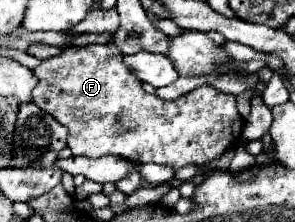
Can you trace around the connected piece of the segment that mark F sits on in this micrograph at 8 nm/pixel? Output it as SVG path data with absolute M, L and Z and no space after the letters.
M114 42L66 48L58 56L44 58L34 68L34 76L40 84L32 92L32 102L68 128L68 148L72 150L72 156L100 158L106 154L116 154L130 162L154 162L170 166L174 172L178 172L188 164L204 166L222 158L222 154L230 150L242 136L244 120L240 120L236 110L236 96L218 92L210 86L194 88L176 100L162 100L154 94L146 94L140 80L124 66L124 56Z

